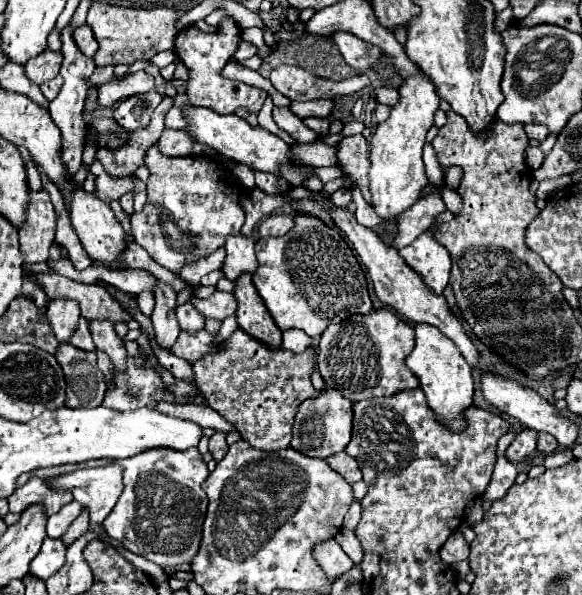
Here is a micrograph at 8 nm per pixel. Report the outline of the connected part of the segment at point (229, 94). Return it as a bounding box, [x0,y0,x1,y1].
[174,16,268,114]

